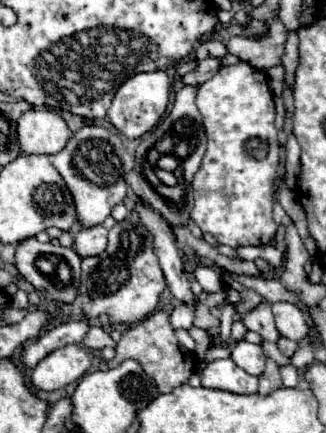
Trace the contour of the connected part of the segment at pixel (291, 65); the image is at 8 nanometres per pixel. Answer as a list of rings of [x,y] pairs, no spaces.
[[[296,32],[288,34],[288,42],[284,46],[284,56],[282,56],[282,66],[286,70],[284,82],[292,90],[294,88],[294,74],[298,68],[298,36],[296,36]]]

